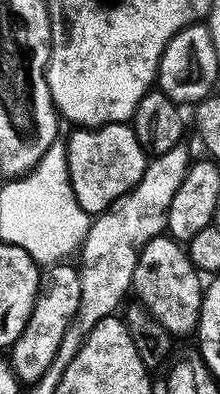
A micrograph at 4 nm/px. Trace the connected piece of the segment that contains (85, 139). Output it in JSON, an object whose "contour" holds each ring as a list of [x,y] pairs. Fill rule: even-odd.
{"contour":[[[124,121],[112,122],[106,126],[77,128],[72,132],[74,134],[68,135],[66,143],[71,188],[75,192],[75,200],[79,200],[79,204],[85,209],[86,214],[96,216],[102,214],[111,204],[115,204],[115,200],[119,200],[119,196],[123,196],[129,190],[137,187],[147,165],[147,155],[139,144],[132,125],[126,124]]]}

